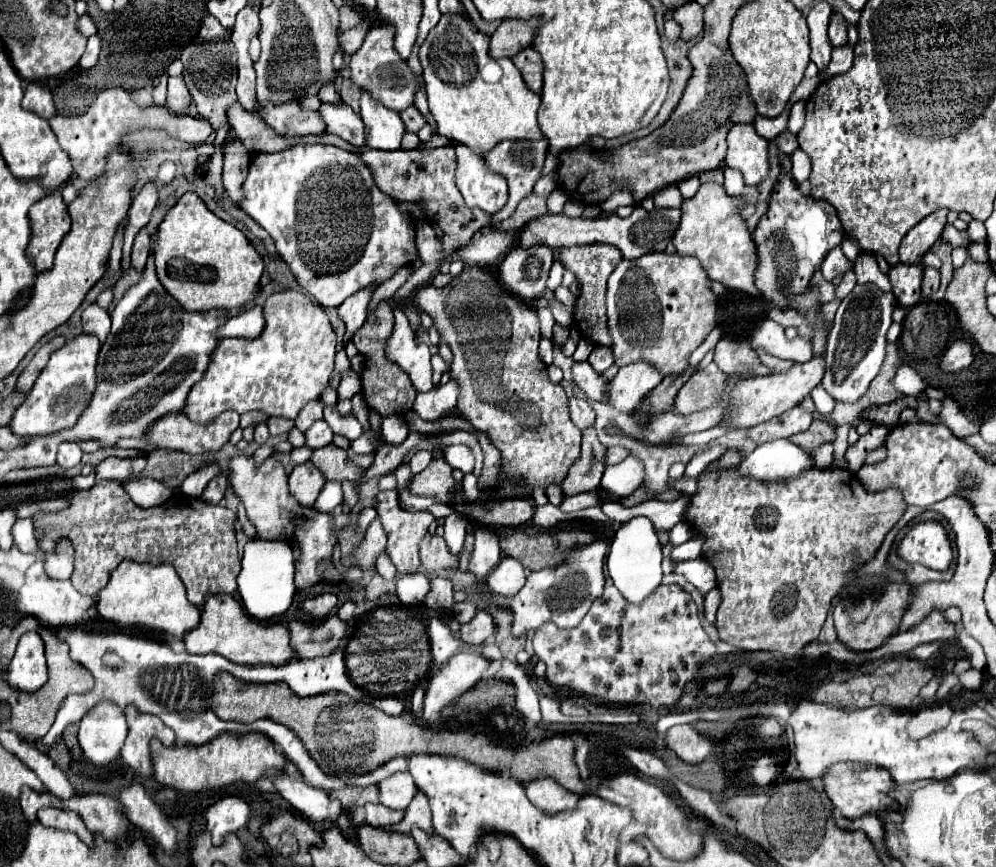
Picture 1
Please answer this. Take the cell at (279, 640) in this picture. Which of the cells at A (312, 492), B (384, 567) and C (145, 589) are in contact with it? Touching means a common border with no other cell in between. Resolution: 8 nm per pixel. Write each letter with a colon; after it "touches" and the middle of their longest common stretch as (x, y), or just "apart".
A: apart
B: apart
C: touches (196, 625)

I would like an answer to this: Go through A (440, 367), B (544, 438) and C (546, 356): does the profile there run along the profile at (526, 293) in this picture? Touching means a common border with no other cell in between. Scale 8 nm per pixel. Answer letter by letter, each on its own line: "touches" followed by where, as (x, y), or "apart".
A: apart
B: touches (510, 291)
C: apart

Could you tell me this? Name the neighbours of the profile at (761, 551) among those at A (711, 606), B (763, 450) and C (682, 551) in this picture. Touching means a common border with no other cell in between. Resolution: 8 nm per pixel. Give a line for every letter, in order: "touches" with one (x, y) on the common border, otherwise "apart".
A: touches (716, 612)
B: touches (770, 480)
C: touches (703, 542)

